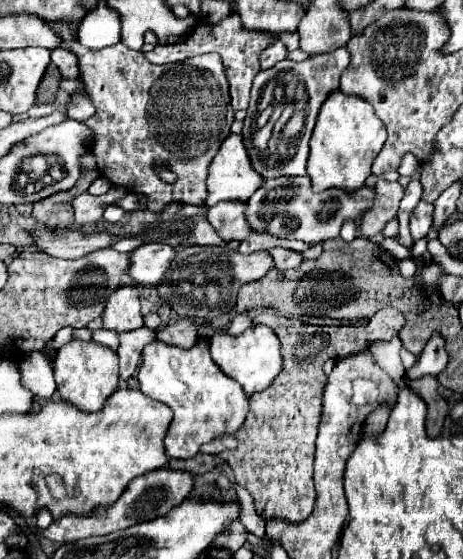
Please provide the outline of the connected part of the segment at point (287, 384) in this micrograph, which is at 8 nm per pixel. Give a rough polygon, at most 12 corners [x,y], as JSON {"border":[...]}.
{"border":[[257,313],[281,339],[283,371],[249,397],[239,445],[169,467],[229,463],[265,517],[305,521],[327,359],[391,339],[365,325]]}

